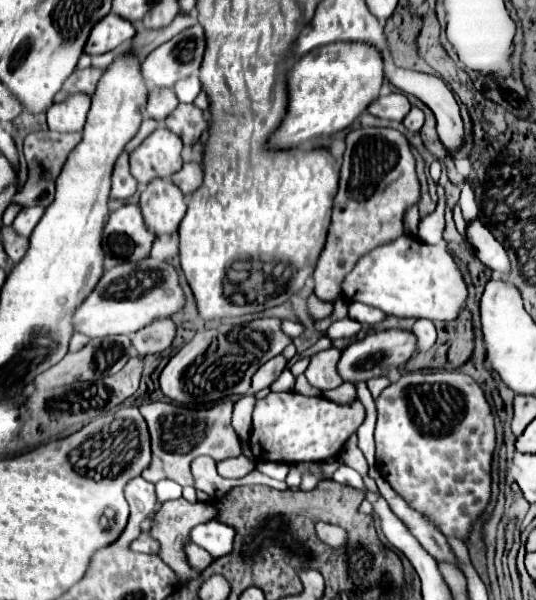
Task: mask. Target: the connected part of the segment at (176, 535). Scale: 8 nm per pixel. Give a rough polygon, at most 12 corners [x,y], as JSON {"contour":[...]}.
{"contour":[[167,501],[153,515],[159,557],[187,583],[199,573],[185,559],[195,523],[215,517],[207,503]]}

